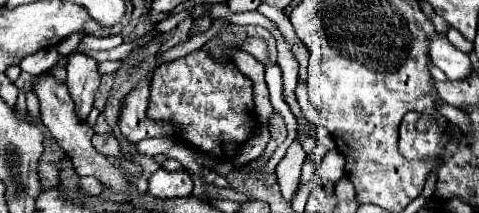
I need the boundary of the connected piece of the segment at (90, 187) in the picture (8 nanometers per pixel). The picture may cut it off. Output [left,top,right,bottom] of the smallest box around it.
[80,175,104,195]

